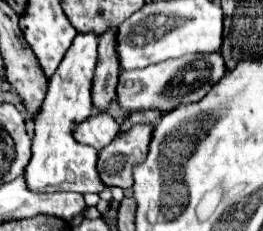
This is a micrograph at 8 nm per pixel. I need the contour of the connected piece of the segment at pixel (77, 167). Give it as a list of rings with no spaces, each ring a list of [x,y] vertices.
[[[92,32],[76,34],[72,46],[68,48],[64,60],[56,68],[50,78],[48,94],[44,98],[42,110],[36,114],[34,120],[34,142],[32,142],[32,160],[26,166],[26,184],[34,192],[58,192],[58,190],[72,190],[72,192],[102,192],[110,190],[114,200],[120,202],[124,198],[120,188],[104,186],[100,182],[100,174],[96,170],[98,150],[84,146],[72,138],[74,124],[84,122],[92,114],[92,100],[90,100],[90,82],[92,72],[96,66],[96,48],[98,38]]]

